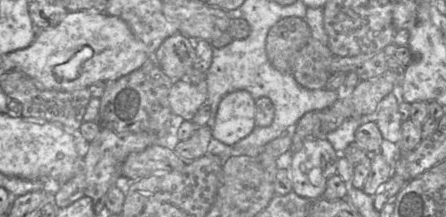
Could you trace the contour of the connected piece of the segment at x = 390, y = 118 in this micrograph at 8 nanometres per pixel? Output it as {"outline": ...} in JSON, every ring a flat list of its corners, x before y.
{"outline":[[395,89,380,101,373,116,383,139,395,144,401,139,402,119,399,103,400,96]]}

